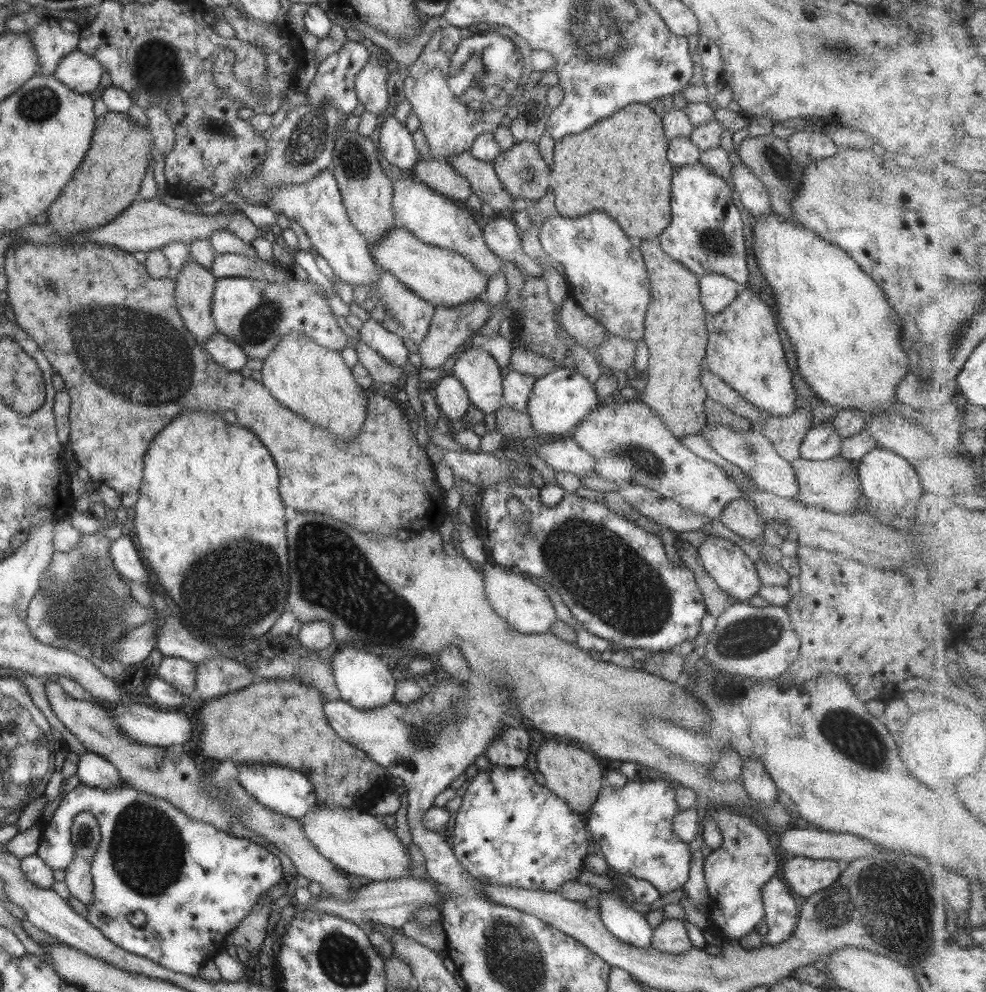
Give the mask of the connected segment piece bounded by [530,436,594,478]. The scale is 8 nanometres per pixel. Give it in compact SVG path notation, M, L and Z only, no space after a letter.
M569 436L537 447L530 453L539 456L555 472L571 472L581 478L594 471L593 457L577 447Z

